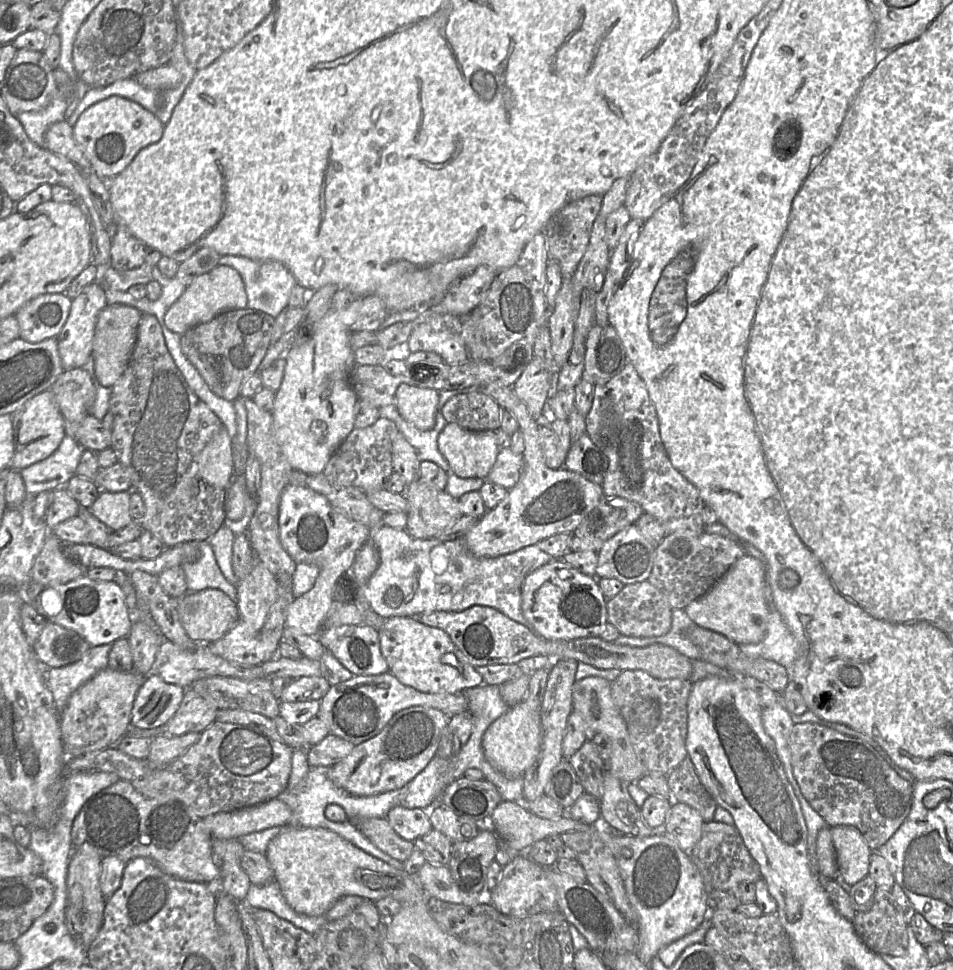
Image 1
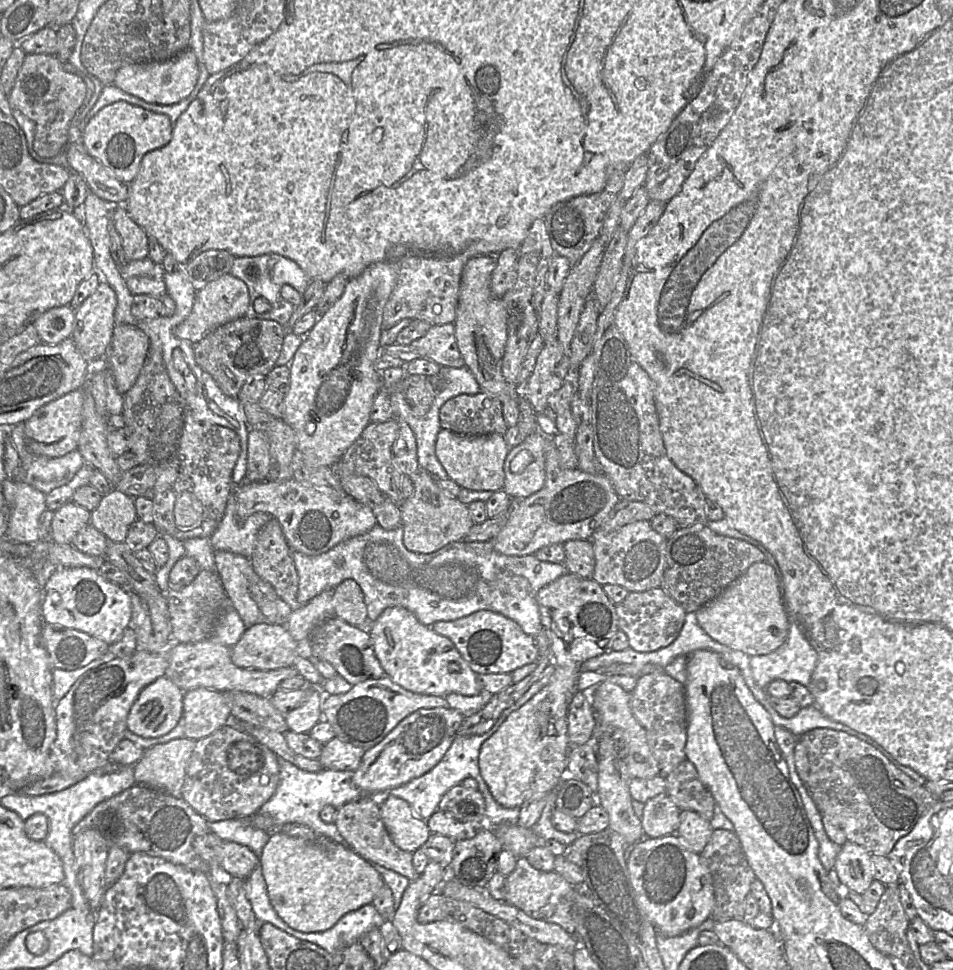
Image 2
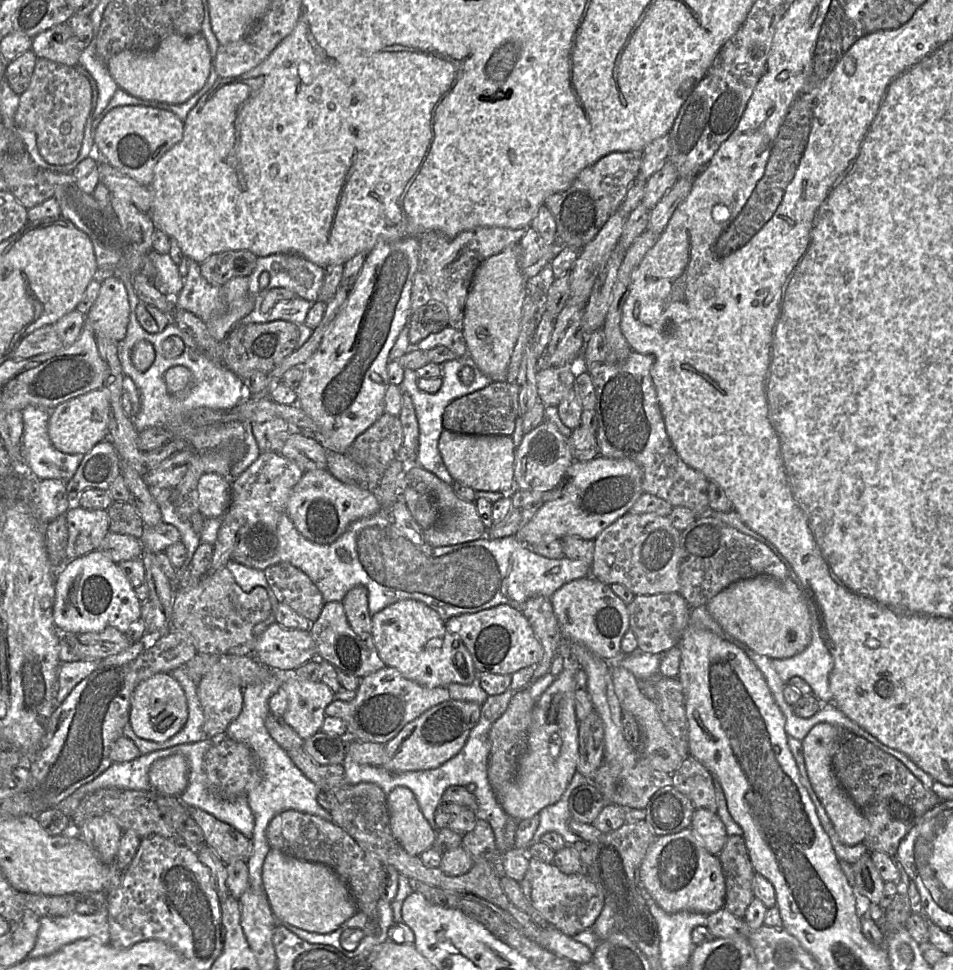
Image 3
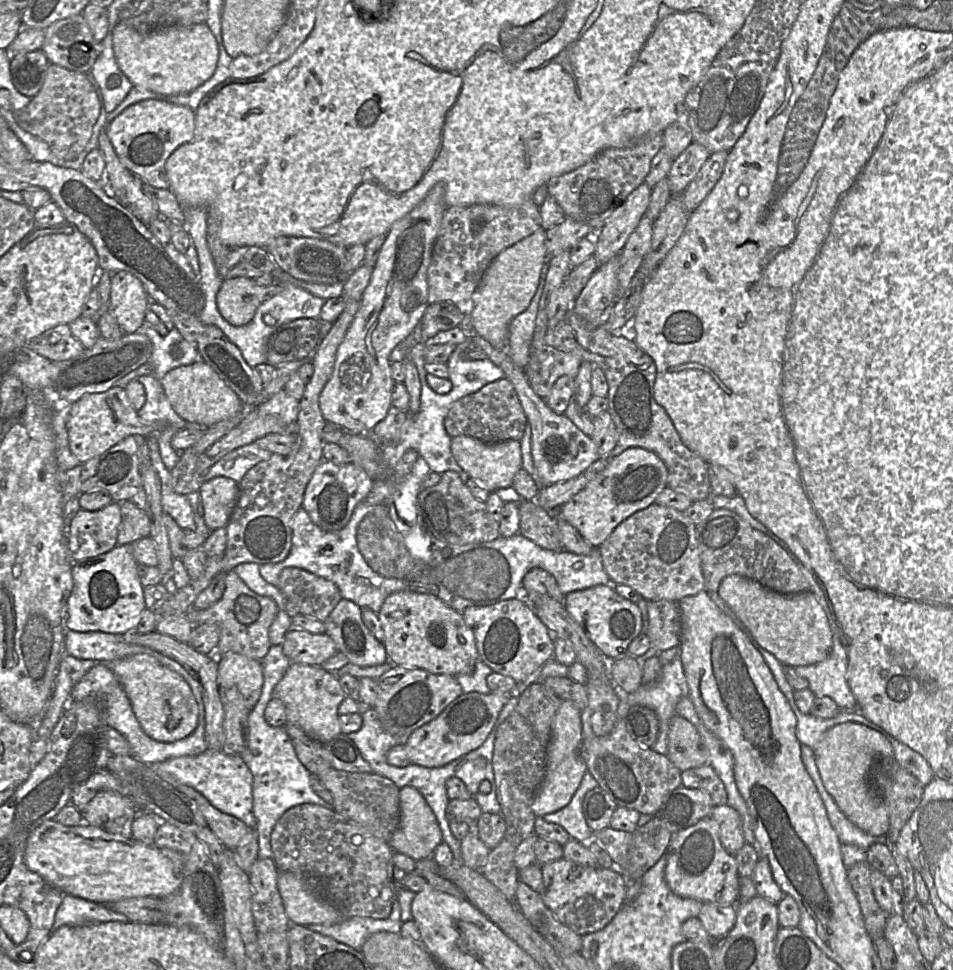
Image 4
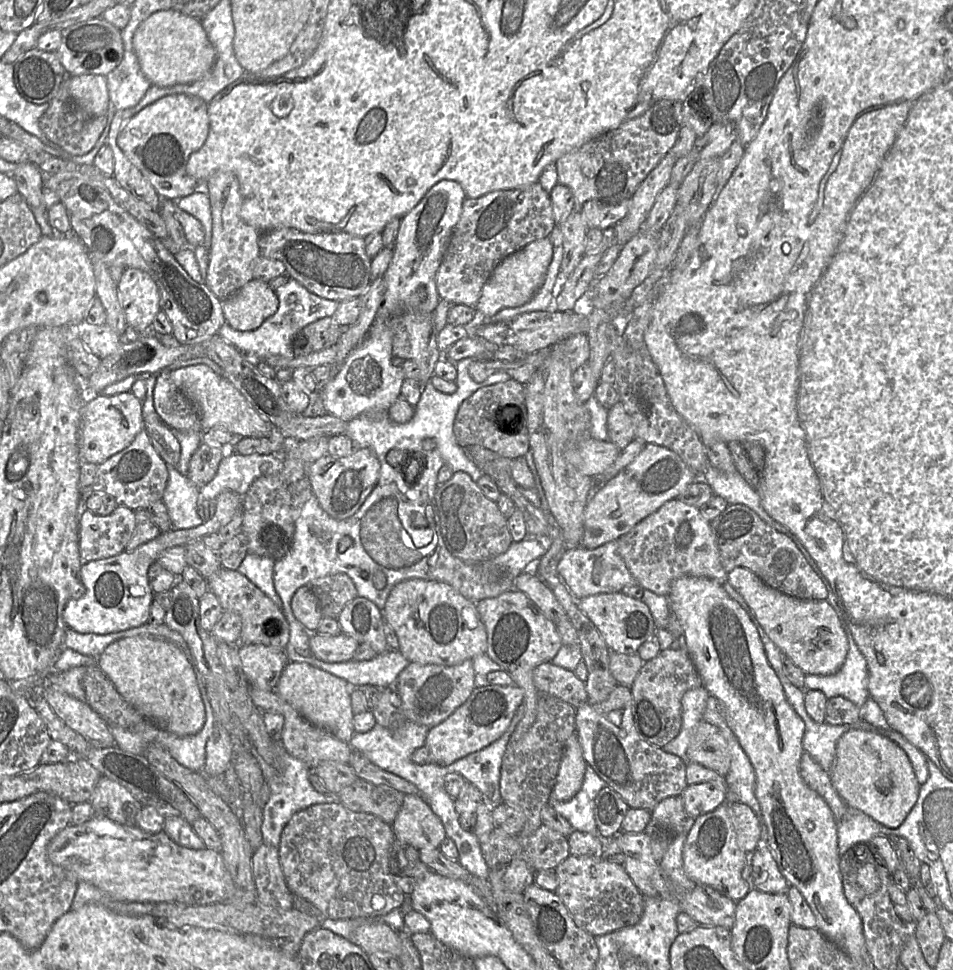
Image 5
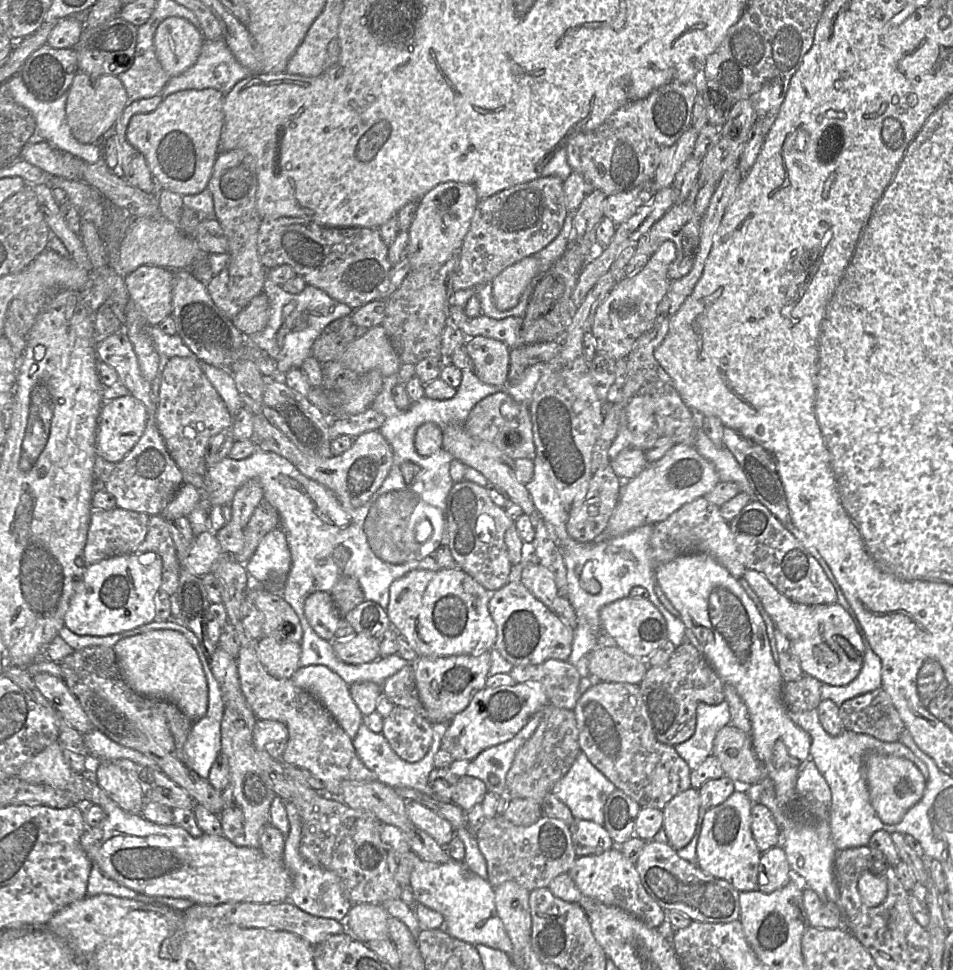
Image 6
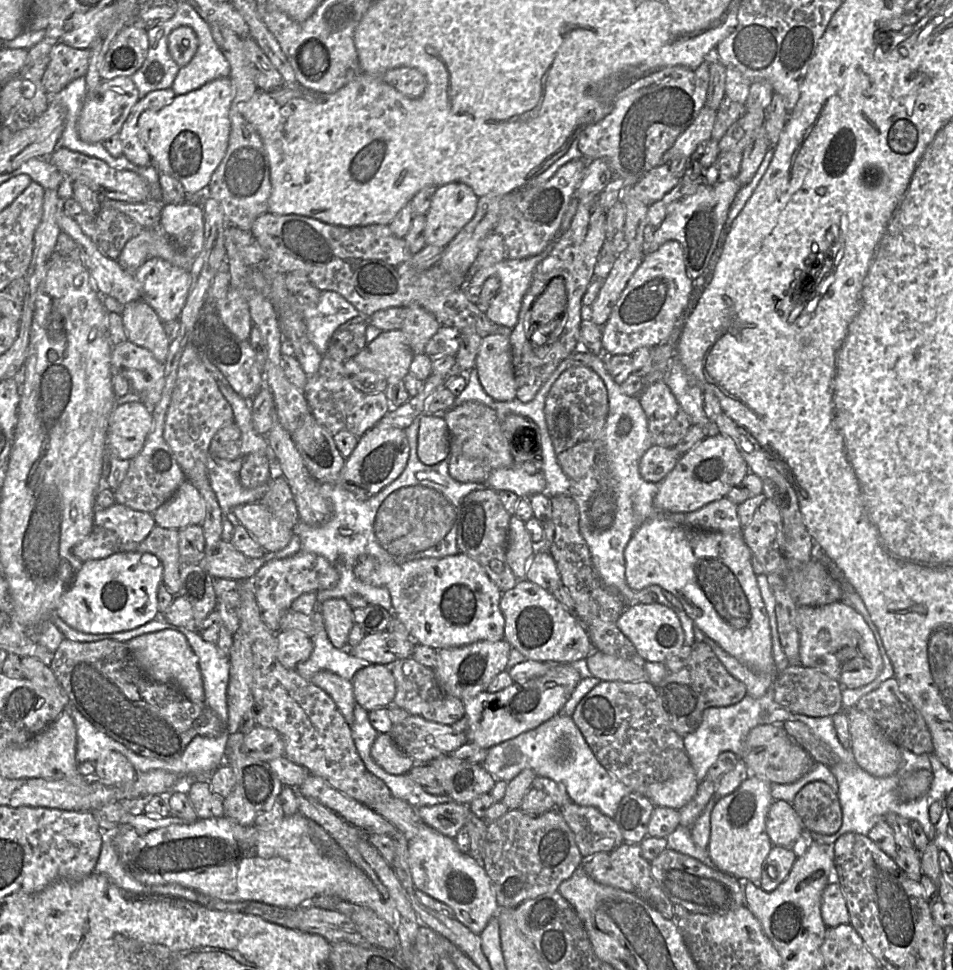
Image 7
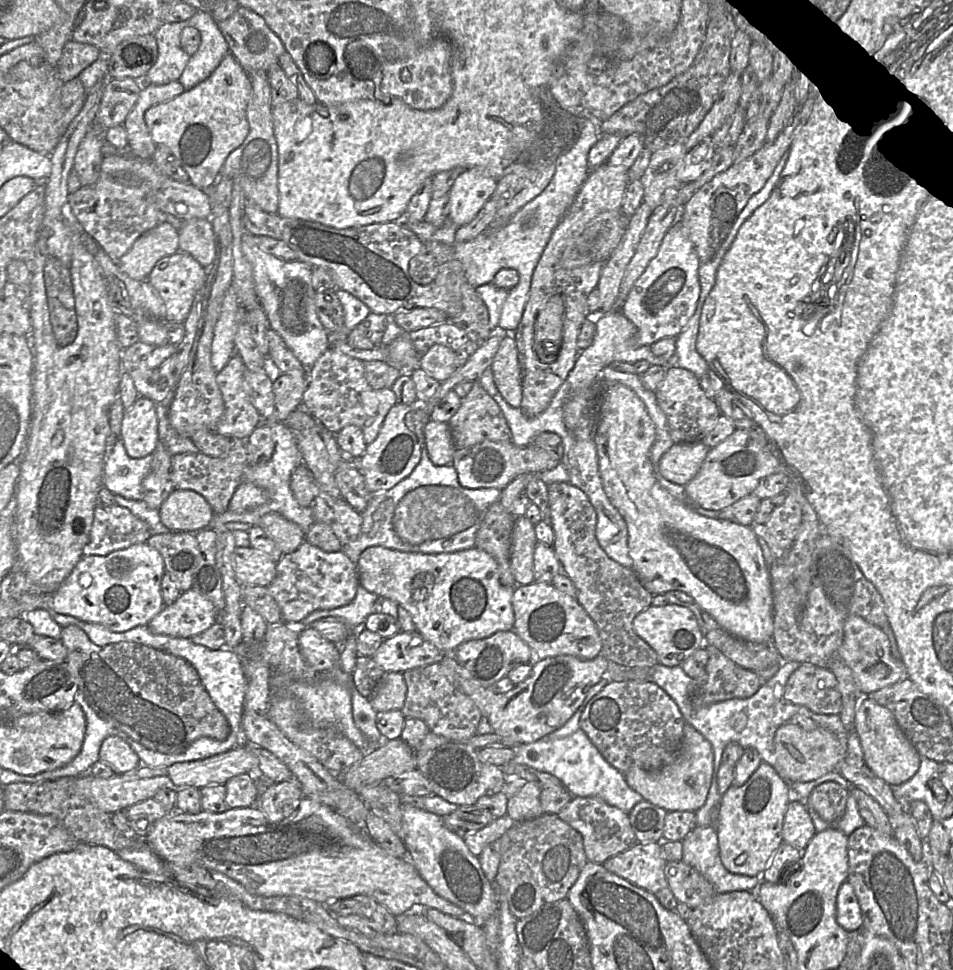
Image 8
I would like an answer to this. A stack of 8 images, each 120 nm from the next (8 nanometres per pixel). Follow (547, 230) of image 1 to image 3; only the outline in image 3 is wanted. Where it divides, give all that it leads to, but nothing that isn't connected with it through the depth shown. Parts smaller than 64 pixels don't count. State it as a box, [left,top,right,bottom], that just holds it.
[545,150,643,250]

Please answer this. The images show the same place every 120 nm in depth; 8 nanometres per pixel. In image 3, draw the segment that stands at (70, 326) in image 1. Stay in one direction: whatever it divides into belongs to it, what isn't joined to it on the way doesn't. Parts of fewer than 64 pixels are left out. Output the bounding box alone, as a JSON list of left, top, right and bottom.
[86,277,130,342]

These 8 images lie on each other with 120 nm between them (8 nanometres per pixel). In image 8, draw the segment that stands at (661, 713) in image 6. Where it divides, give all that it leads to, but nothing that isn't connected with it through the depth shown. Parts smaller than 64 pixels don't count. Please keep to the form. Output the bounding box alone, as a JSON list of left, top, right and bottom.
[688,645,763,709]

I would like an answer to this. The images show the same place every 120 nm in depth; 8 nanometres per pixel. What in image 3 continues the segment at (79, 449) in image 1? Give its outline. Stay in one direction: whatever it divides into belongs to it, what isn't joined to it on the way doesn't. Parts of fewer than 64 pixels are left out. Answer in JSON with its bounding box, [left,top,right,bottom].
[20,406,82,481]

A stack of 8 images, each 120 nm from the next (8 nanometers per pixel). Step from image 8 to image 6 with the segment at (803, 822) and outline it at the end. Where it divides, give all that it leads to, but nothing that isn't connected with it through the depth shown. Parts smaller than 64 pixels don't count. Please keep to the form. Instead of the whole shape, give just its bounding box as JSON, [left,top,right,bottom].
[751,803,780,853]

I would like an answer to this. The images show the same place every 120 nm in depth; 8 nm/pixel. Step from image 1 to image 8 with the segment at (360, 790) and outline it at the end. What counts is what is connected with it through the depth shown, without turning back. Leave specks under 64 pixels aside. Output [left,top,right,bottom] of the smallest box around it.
[468,655,609,744]

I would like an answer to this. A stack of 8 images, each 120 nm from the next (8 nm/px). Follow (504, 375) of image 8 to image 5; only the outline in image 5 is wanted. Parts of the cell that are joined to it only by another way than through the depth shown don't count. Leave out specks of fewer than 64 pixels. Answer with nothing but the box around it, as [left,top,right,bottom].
[443,335,499,363]

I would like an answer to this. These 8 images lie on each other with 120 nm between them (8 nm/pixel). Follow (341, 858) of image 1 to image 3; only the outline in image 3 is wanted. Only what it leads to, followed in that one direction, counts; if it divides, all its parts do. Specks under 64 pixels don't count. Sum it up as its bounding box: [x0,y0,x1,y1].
[262,848,358,933]

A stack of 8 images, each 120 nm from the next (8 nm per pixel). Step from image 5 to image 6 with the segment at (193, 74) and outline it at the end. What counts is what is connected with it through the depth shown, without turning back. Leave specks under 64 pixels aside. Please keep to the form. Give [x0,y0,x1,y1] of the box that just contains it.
[154,17,203,76]

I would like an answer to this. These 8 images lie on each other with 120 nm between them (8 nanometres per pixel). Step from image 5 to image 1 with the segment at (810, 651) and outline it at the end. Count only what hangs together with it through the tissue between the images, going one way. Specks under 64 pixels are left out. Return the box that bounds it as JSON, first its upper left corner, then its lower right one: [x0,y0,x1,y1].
[684,555,770,644]

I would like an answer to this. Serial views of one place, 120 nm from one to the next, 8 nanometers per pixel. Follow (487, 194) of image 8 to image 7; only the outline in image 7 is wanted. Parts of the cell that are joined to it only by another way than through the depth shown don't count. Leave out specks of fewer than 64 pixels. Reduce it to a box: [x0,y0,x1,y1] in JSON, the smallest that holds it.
[425,183,478,246]

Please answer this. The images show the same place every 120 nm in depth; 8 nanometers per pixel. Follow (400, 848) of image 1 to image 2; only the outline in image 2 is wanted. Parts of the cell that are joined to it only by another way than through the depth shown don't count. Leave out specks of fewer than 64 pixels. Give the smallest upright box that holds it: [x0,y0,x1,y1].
[334,794,419,881]

